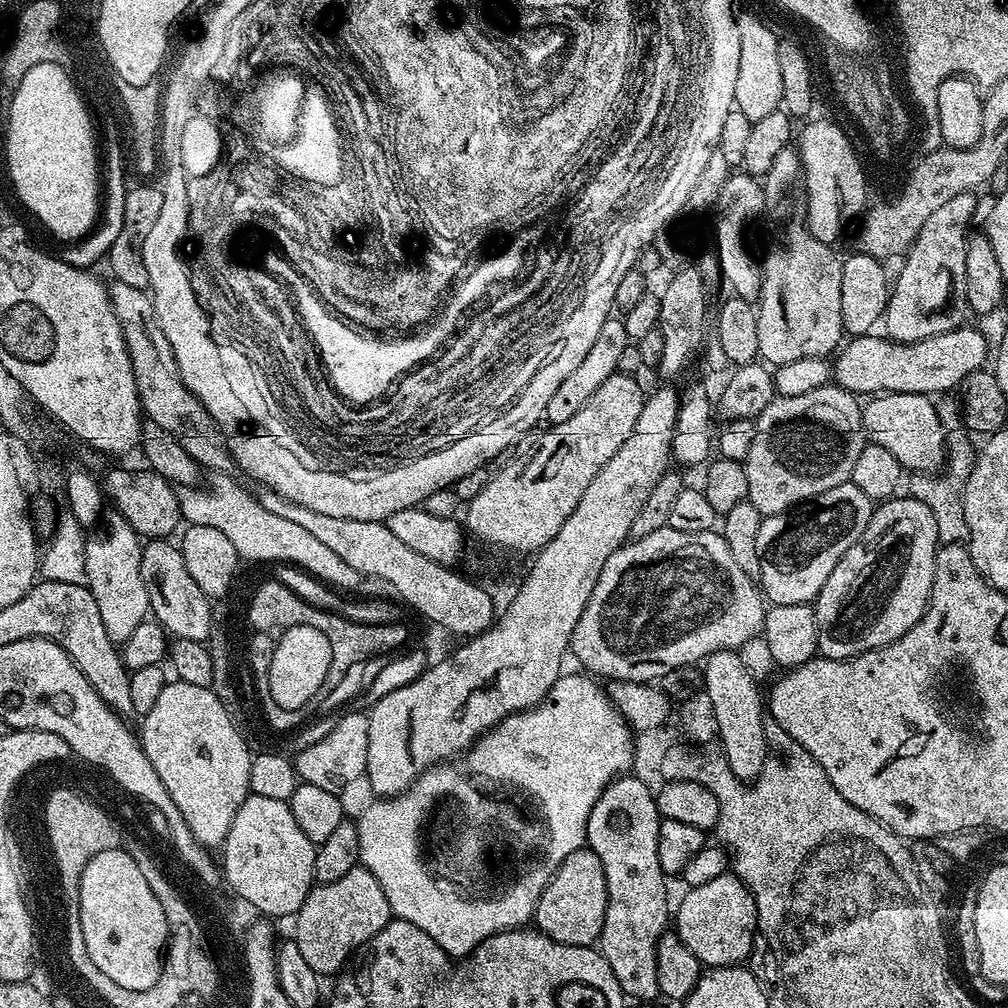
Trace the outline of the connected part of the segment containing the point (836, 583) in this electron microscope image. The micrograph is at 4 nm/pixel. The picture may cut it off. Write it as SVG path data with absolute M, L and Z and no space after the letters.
M908 494L883 501L873 511L862 538L858 538L858 542L854 542L854 546L842 554L838 566L830 570L830 578L826 578L815 598L819 655L825 660L848 660L852 656L886 646L909 632L928 609L939 544L938 526L928 506Z

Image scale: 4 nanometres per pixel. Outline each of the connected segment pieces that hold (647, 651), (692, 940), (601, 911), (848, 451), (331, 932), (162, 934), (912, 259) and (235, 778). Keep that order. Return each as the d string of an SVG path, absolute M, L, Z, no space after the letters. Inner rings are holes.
M673 528L654 530L654 534L646 534L646 538L632 538L624 543L610 558L606 558L606 566L602 566L602 574L598 574L598 582L594 582L594 594L590 594L590 602L586 602L586 610L582 610L582 618L578 618L578 626L574 626L571 655L576 655L576 660L581 664L585 673L593 677L605 676L608 682L625 680L635 684L659 682L670 670L680 668L683 664L699 665L715 652L743 649L743 644L748 644L752 639L761 635L764 627L764 613L766 611L766 597L758 587L757 581L734 562L734 554L730 554L730 546L725 542L719 531L710 532L683 532Z
M723 874L685 892L680 905L674 908L674 931L681 942L708 968L743 965L751 957L756 939L756 900L752 890L735 874Z
M585 846L570 854L570 858L566 858L553 871L546 890L542 890L542 898L538 898L534 924L552 940L570 946L592 946L602 934L607 905L604 867L602 862L598 862L598 854Z
M835 382L824 384L818 390L810 390L806 394L794 394L793 396L777 396L770 402L770 406L766 406L766 410L762 410L760 415L755 417L754 423L756 433L754 434L754 442L750 445L750 454L742 462L746 470L746 482L748 483L748 500L760 511L761 517L777 516L780 512L786 512L795 509L797 506L812 500L818 494L822 494L826 490L830 490L839 484L846 484L851 481L852 471L854 470L854 462L858 462L858 454L862 454L866 443L866 433L864 431L864 410L857 393L848 392L845 388L841 388Z
M357 866L350 870L350 874L338 878L338 882L313 886L306 902L302 902L296 911L294 939L310 970L322 978L332 978L347 965L344 963L347 962L348 955L363 944L365 947L391 919L393 914L390 902L386 902L382 886L378 886L378 880L374 874L370 874L370 870Z
M120 846L95 854L82 872L79 904L83 939L94 965L111 981L128 990L142 991L154 986L158 982L162 957L166 952L168 927L162 902L158 902L152 884L146 882L146 874L142 874L138 862Z
M972 192L954 194L954 198L930 214L926 226L918 230L918 238L903 257L900 273L897 276L895 273L888 309L884 312L882 328L893 341L913 344L934 334L946 334L961 323L960 315L966 312L966 242L973 227L972 215L976 212L974 197Z
M173 679L165 683L162 694L158 694L150 714L146 714L139 723L138 736L143 743L146 758L150 758L150 766L158 770L162 786L170 790L170 798L174 798L174 806L178 806L182 818L186 818L190 834L194 834L194 838L205 848L219 849L226 834L230 834L230 822L234 822L238 806L242 806L242 802L250 794L248 783L253 757L250 745L236 729L236 721L224 708L224 701L218 699L211 688L190 686L190 682Z

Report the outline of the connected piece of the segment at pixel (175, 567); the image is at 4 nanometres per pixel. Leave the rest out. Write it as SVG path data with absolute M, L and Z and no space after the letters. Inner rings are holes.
M154 538L144 544L142 554L142 580L146 584L149 611L153 619L159 621L160 625L171 637L186 641L198 641L205 643L212 635L216 618L212 616L211 599L202 593L198 582L194 581L186 568L185 559L182 558L179 547L164 538Z

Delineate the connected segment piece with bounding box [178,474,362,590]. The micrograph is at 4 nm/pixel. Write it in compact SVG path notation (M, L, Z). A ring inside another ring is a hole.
M228 474L221 475L216 488L211 491L204 490L202 486L180 488L180 514L188 524L194 526L214 526L214 530L222 530L230 542L234 542L234 550L240 555L241 561L261 560L264 564L275 565L283 562L285 565L295 565L298 568L315 576L318 580L336 590L352 588L362 580L358 570L354 566L342 562L334 550L330 550L310 530L298 526L295 522L289 522L287 518L281 518L278 514L270 514L257 502L255 495L247 492L240 484L232 481Z

